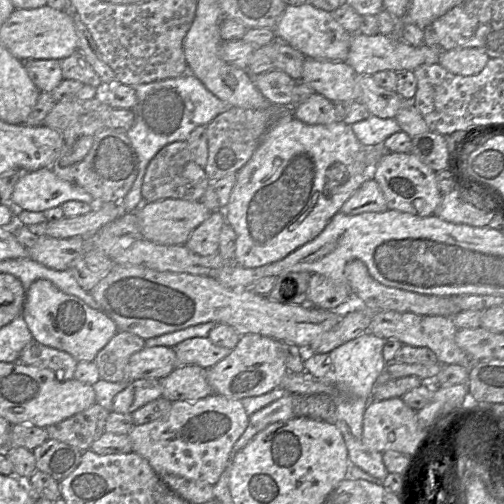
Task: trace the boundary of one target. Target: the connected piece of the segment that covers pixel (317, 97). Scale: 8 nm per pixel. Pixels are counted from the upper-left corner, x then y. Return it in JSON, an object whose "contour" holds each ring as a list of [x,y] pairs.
{"contour":[[[318,93],[291,107],[292,116],[309,125],[331,124],[337,121],[334,103]]]}

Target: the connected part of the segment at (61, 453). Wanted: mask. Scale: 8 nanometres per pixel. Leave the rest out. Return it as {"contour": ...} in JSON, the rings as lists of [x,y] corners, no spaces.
{"contour":[[[47,439],[32,451],[37,470],[49,474],[58,482],[78,467],[83,452],[56,439]]]}

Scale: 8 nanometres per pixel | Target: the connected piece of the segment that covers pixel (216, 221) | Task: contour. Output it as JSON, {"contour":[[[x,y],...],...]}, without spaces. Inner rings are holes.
{"contour":[[[225,208],[211,212],[210,216],[192,231],[185,246],[201,256],[217,253],[219,249],[219,234],[224,224]]]}

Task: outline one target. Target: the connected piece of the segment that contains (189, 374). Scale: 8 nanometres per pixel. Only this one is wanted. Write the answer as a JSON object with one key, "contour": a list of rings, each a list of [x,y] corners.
{"contour":[[[182,365],[160,379],[162,397],[171,402],[197,401],[213,393],[206,370],[197,365]]]}

